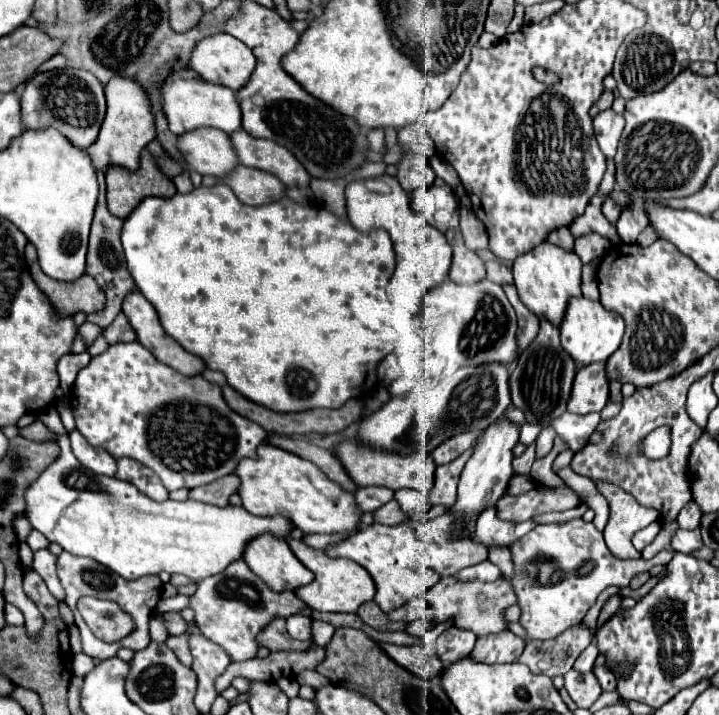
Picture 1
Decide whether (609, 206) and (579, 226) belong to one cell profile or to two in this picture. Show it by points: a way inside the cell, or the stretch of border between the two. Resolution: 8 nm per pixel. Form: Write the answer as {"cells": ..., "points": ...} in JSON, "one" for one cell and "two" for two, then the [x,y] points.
{"cells":"two","points":[[600,204],[602,213],[607,217],[607,220],[610,223],[616,225]]}

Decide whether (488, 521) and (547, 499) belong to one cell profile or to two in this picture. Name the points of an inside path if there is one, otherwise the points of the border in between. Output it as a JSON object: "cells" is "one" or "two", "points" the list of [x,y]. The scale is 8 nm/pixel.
{"cells":"two","points":[[496,505],[498,515],[501,518],[504,518],[505,520],[512,520],[516,521],[516,523],[519,523],[522,521],[534,519]]}

